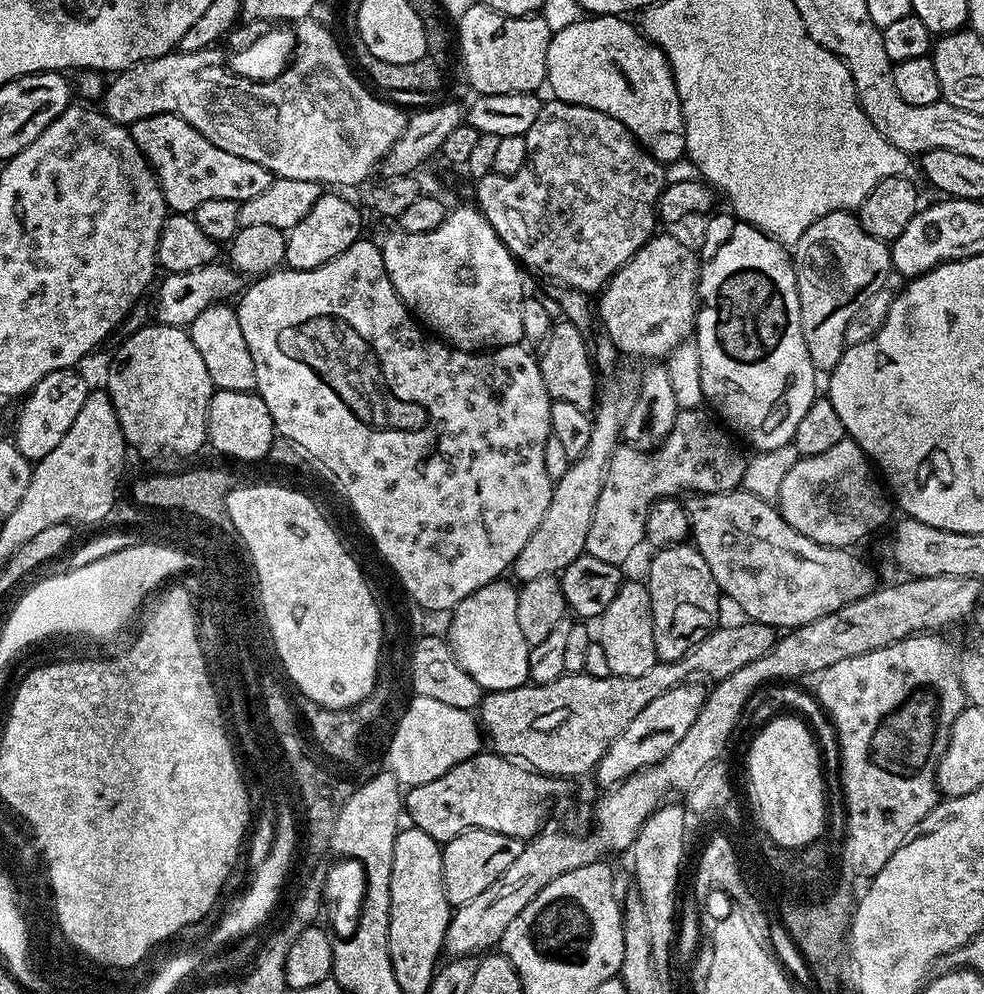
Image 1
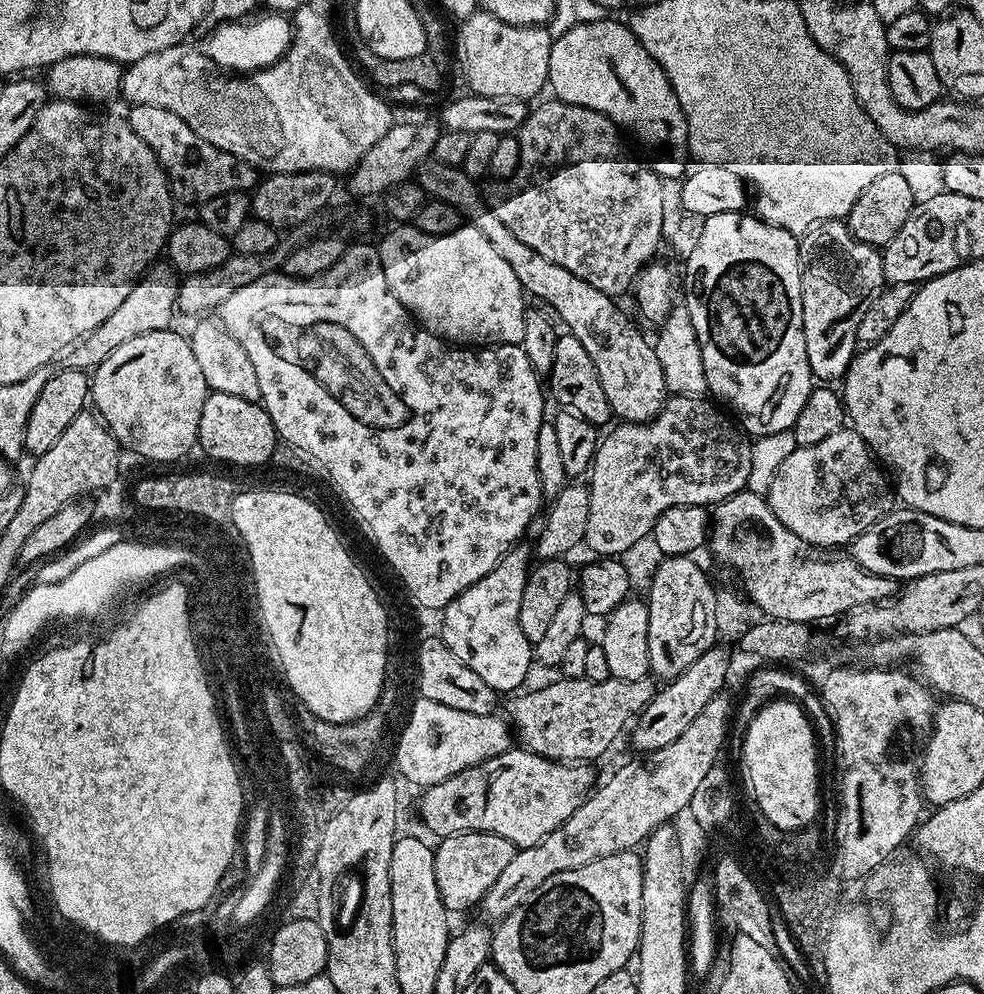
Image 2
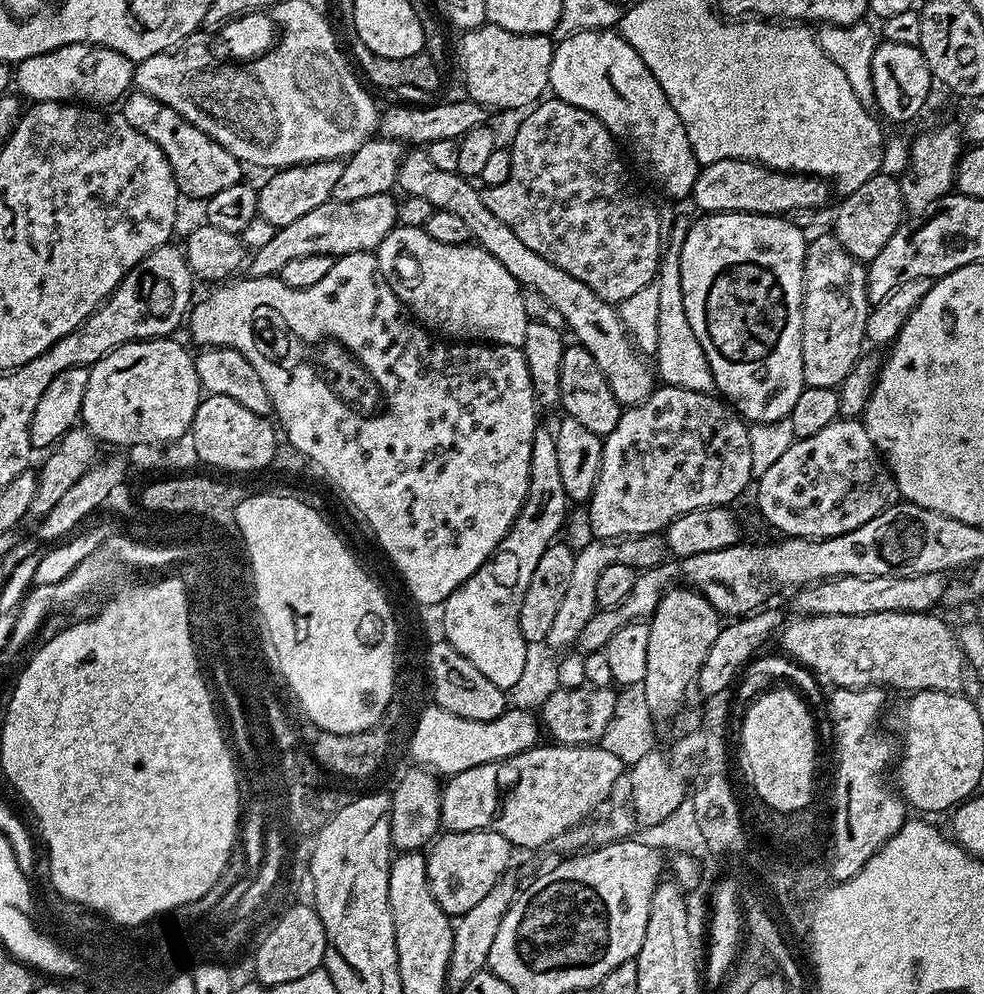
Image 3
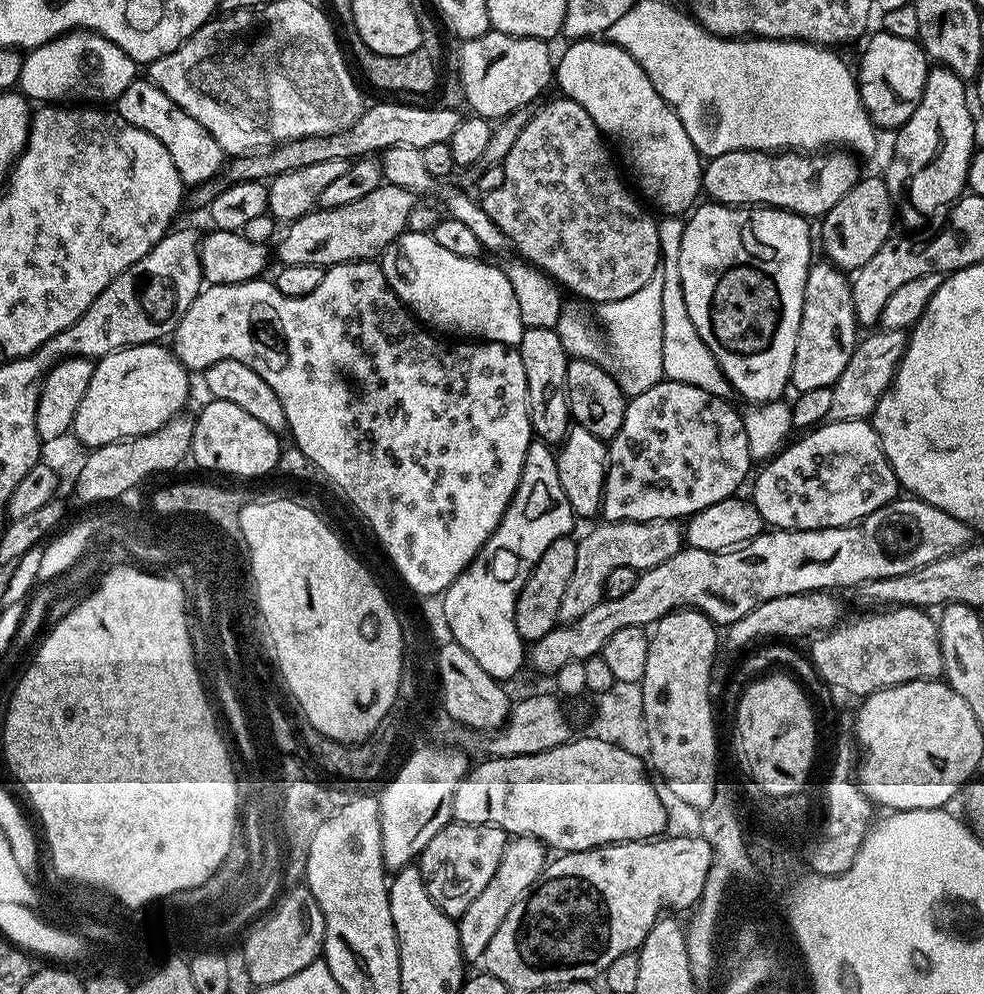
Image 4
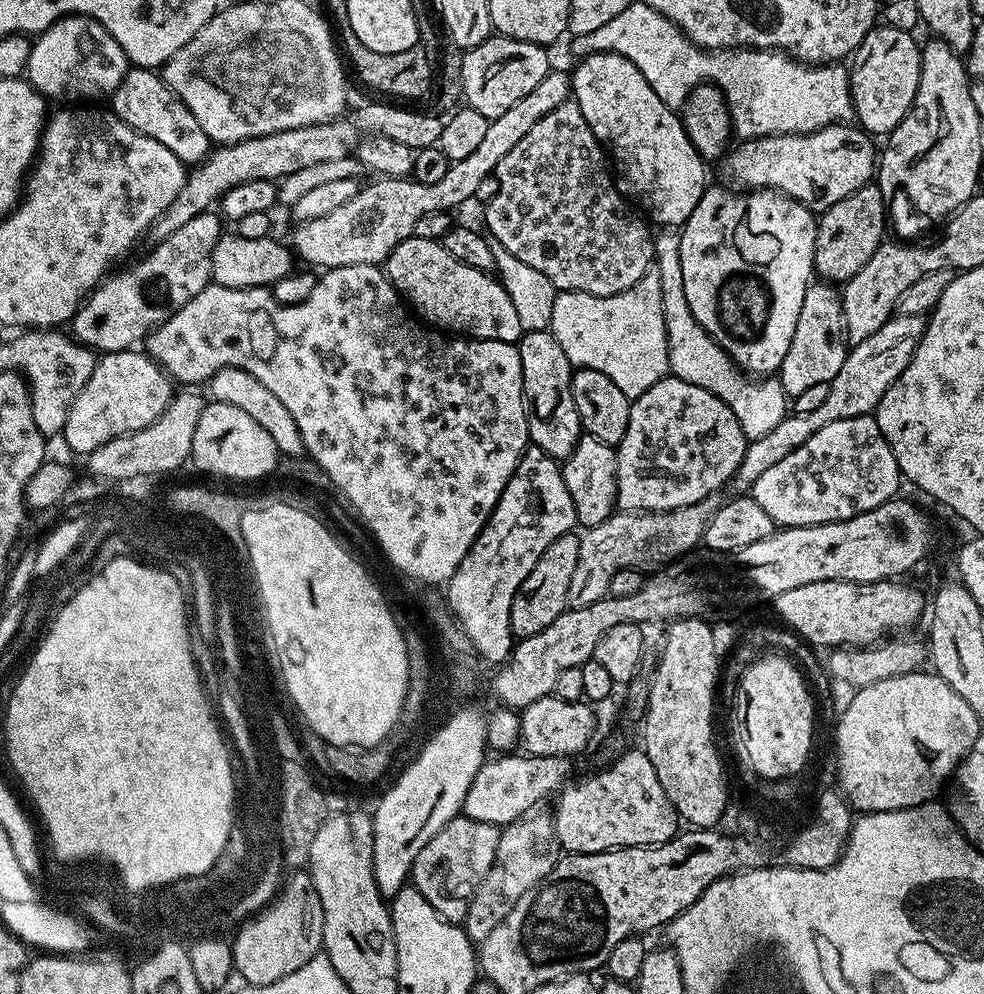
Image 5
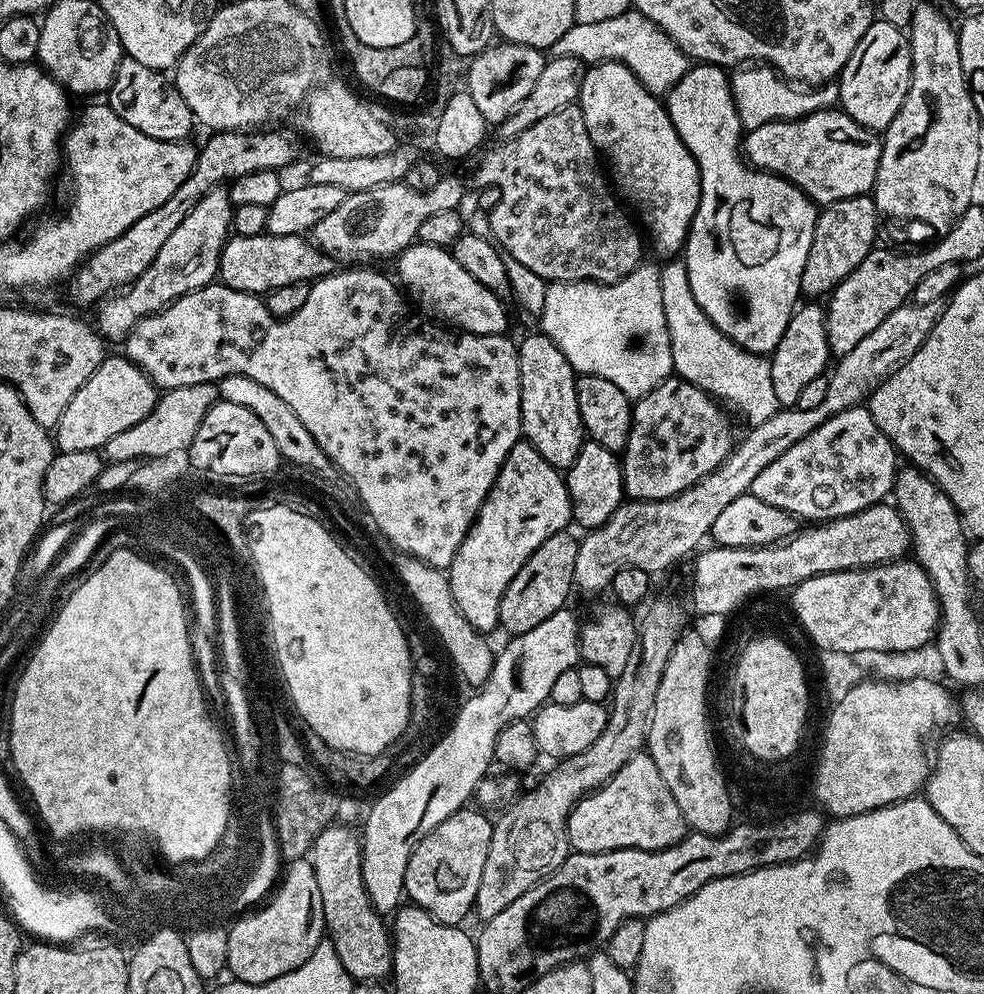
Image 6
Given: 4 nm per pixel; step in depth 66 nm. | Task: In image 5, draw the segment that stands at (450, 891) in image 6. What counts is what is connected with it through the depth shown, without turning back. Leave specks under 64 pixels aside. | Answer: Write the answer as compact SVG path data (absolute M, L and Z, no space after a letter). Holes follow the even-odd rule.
M463 814L455 816L426 842L426 846L422 846L422 850L418 850L410 877L411 887L420 891L422 898L426 898L445 920L463 921L472 896L494 862L499 837L500 828L495 824L478 822Z

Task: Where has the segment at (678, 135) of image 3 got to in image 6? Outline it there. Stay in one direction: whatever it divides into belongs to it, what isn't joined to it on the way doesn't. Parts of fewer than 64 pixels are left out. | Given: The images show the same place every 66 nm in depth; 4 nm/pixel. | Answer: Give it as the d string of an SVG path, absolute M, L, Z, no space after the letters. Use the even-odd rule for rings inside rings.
M606 60L603 64L591 65L585 71L578 107L586 122L590 142L606 161L607 167L608 164L612 167L611 179L619 195L629 205L632 203L636 207L635 215L638 220L640 215L639 223L647 239L648 236L652 239L652 244L658 251L676 254L688 243L688 232L692 229L694 214L700 205L700 171L694 158L678 138L678 132L674 130L674 124L668 117L667 107L656 100L659 99L638 82L636 75L627 66Z

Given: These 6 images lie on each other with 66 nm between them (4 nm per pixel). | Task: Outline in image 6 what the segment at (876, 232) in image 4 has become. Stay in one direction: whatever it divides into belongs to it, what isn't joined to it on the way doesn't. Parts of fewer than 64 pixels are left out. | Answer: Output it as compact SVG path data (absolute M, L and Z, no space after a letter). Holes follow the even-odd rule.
M871 195L842 198L827 205L817 215L814 238L810 242L810 254L800 279L800 294L804 298L821 298L831 294L852 271L877 247L876 202Z

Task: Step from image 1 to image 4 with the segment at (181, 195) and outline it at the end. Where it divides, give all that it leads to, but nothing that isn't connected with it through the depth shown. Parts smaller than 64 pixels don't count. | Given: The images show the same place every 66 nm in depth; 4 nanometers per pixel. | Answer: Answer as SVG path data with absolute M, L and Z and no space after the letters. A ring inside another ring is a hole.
M137 78L130 82L130 86L115 99L114 111L130 126L137 127L138 130L146 130L146 134L150 134L158 142L162 142L164 152L170 154L170 162L174 162L185 186L205 184L206 181L216 180L221 175L226 163L226 153L222 150L222 146L218 146L218 142L214 142L214 138L210 138L206 126L202 126L196 119L190 118L190 114L186 114L186 110L182 110L182 106L178 106L162 90L158 90L158 86L154 86L151 80Z

